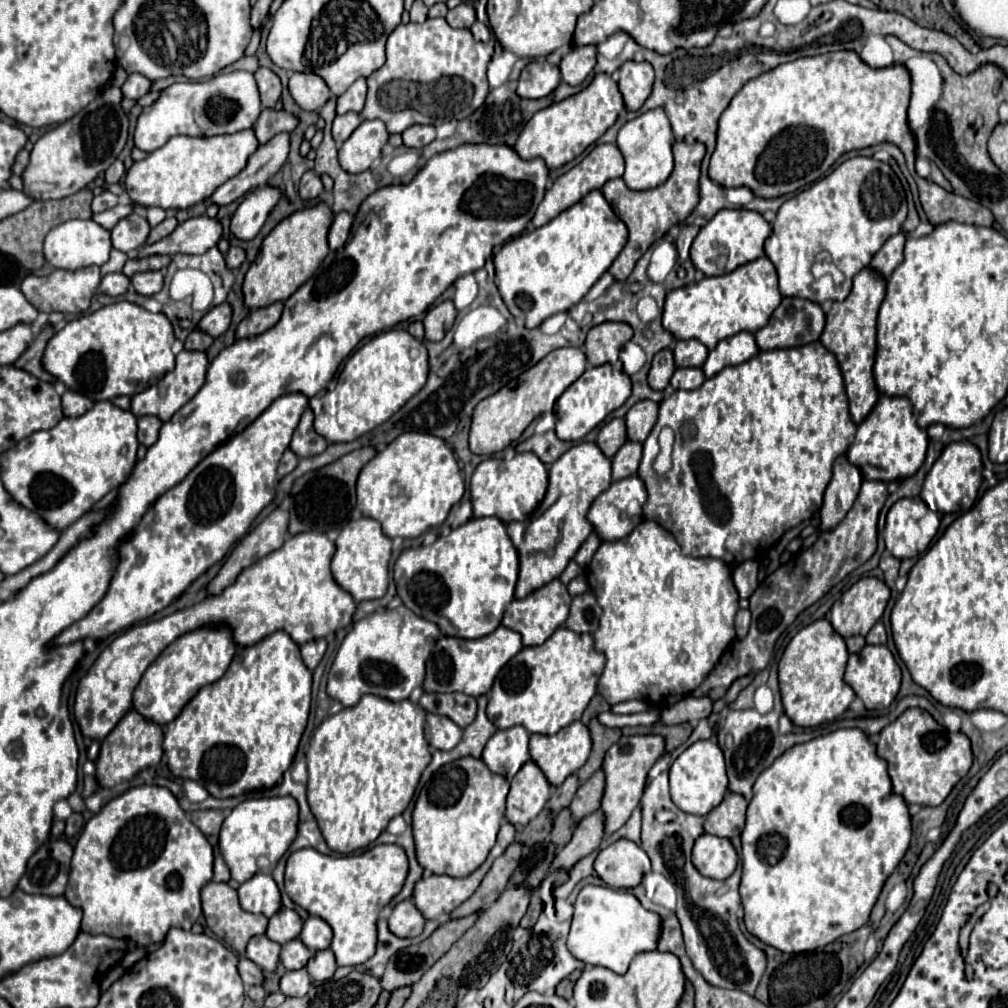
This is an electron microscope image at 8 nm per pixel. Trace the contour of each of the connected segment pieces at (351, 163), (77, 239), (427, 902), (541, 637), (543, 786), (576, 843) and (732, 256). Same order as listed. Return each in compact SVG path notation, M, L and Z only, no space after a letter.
M380 119L362 121L354 135L350 135L350 139L346 139L338 151L342 169L348 173L362 173L370 169L380 159L380 151L388 137L386 125Z
M72 219L56 225L44 239L44 257L56 269L80 269L90 265L104 265L112 249L110 231L98 225L94 219Z
M504 821L504 827L502 827L500 833L498 833L498 845L490 851L488 859L486 859L486 861L484 861L472 875L468 875L468 877L458 879L458 877L450 877L450 875L430 875L430 877L420 879L420 881L416 883L416 887L414 887L414 895L412 895L412 899L414 899L416 907L422 911L422 915L424 915L426 919L436 919L436 917L442 915L442 913L452 913L460 903L464 903L464 901L478 889L480 881L482 881L484 875L488 873L488 869L490 869L490 865L494 863L494 859L500 857L502 851L506 849L506 845L510 845L510 843L514 841L514 833L516 833L514 827L512 827L508 821Z
M554 579L546 587L540 587L538 591L530 593L526 599L514 599L504 611L502 625L512 631L518 631L522 635L522 643L526 647L542 645L558 627L562 627L566 623L568 611L570 611L568 589L566 589L566 585L560 583L560 579Z
M526 761L526 767L514 775L510 793L506 799L506 819L514 825L530 823L550 799L550 783L542 769L534 761Z
M602 809L594 811L594 815L586 815L586 819L580 821L578 829L574 831L574 837L570 839L570 843L556 855L552 867L564 867L564 869L572 869L582 857L586 857L588 853L592 853L604 835L604 815Z
M722 209L696 235L690 247L690 259L704 275L726 275L736 267L764 255L764 241L770 235L770 223L756 211Z

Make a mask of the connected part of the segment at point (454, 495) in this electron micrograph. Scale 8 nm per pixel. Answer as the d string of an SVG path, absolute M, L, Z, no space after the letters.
M408 431L398 435L360 471L356 495L362 515L380 521L390 539L414 539L426 529L444 523L452 505L464 495L464 479L444 439Z

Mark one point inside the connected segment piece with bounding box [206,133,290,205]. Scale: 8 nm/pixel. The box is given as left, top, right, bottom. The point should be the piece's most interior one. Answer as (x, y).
(264, 164)

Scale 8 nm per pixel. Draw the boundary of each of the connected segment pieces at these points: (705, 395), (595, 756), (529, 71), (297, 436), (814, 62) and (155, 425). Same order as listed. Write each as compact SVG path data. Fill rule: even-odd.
M820 341L802 345L802 347L790 347L790 349L772 349L772 351L760 351L756 357L752 357L750 361L742 363L742 365L734 365L734 367L726 367L722 369L718 375L706 379L702 383L702 387L694 389L694 391L674 391L668 399L664 399L660 403L660 413L658 413L658 421L654 425L654 429L650 431L648 439L644 441L644 453L642 453L642 461L638 467L638 477L646 483L648 489L648 501L644 505L644 519L652 519L658 525L662 525L664 529L668 529L678 545L682 547L684 555L692 555L692 557L718 557L722 561L726 561L728 565L736 565L742 563L746 559L764 559L764 555L770 551L770 547L792 527L800 525L802 521L810 519L822 505L822 497L824 497L824 489L828 487L830 479L832 479L832 465L834 461L846 453L846 447L854 441L856 435L856 423L850 417L848 411L848 399L846 399L846 391L844 391L844 381L842 381L842 371L838 367L838 361L834 359L834 355L830 351L826 351L826 347L822 347ZM682 421L690 421L698 435L696 439L682 443L680 439L676 439L676 447L672 453L672 469L664 475L664 477L656 477L652 465L660 453L660 445L658 445L658 433L662 427L672 427L678 425Z
M596 717L590 719L588 727L590 727L590 733L592 733L592 753L590 753L588 761L578 769L578 777L580 777L582 783L584 783L592 773L596 773L596 771L602 767L606 749L608 749L610 745L614 745L614 743L620 739L620 735L622 735L620 729L604 727Z
M538 59L522 69L516 93L524 99L540 99L552 93L558 87L558 83L560 83L558 67L550 65L544 59Z
M308 409L302 415L300 425L296 427L296 431L292 435L290 449L298 457L314 457L314 455L320 455L326 447L328 447L328 441L314 431L314 427L312 427L312 411Z
M832 51L816 57L800 57L790 63L782 63L772 71L766 71L752 81L748 81L730 101L726 111L718 121L718 143L710 159L710 179L722 187L748 187L756 197L772 199L780 195L794 193L822 179L830 165L844 153L852 149L864 149L890 141L898 145L906 157L908 169L914 175L920 191L922 209L932 225L942 225L948 221L972 223L990 227L994 223L992 213L962 195L950 193L940 185L918 177L914 169L916 141L908 125L908 103L910 103L910 73L904 65L890 65L882 69L868 67L854 51Z
M140 417L138 419L138 443L144 447L150 447L158 439L158 431L162 427L162 421L158 417Z

